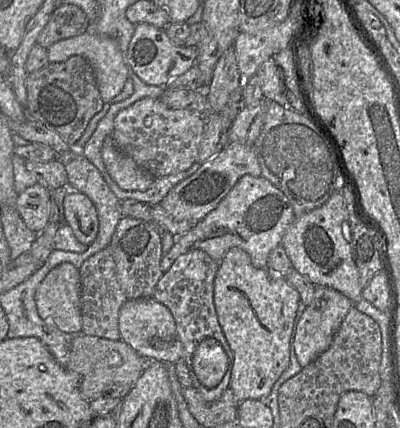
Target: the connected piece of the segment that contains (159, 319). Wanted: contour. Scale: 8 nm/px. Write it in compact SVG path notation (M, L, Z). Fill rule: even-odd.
M153 298L127 300L120 311L119 331L127 343L145 360L175 364L183 359L183 345L178 337L171 311Z

